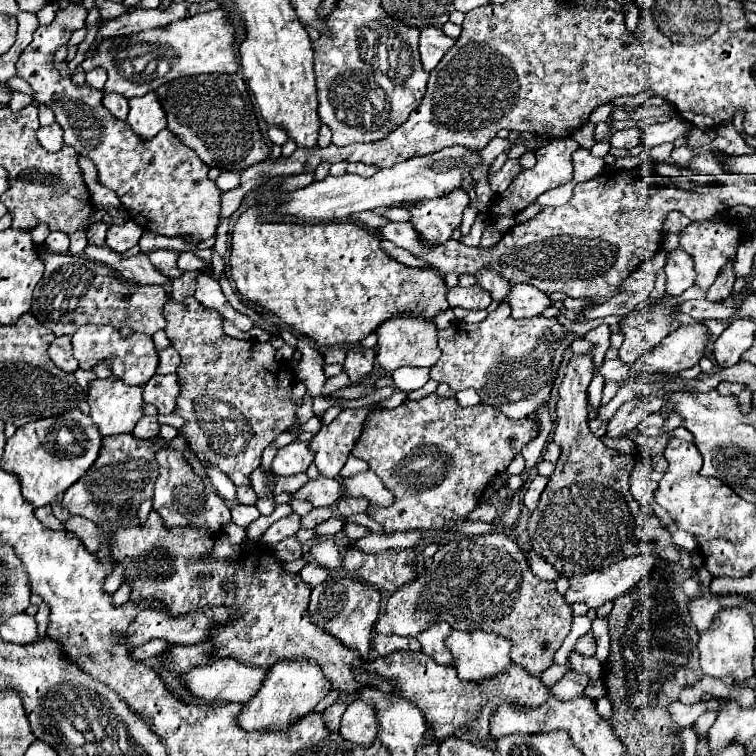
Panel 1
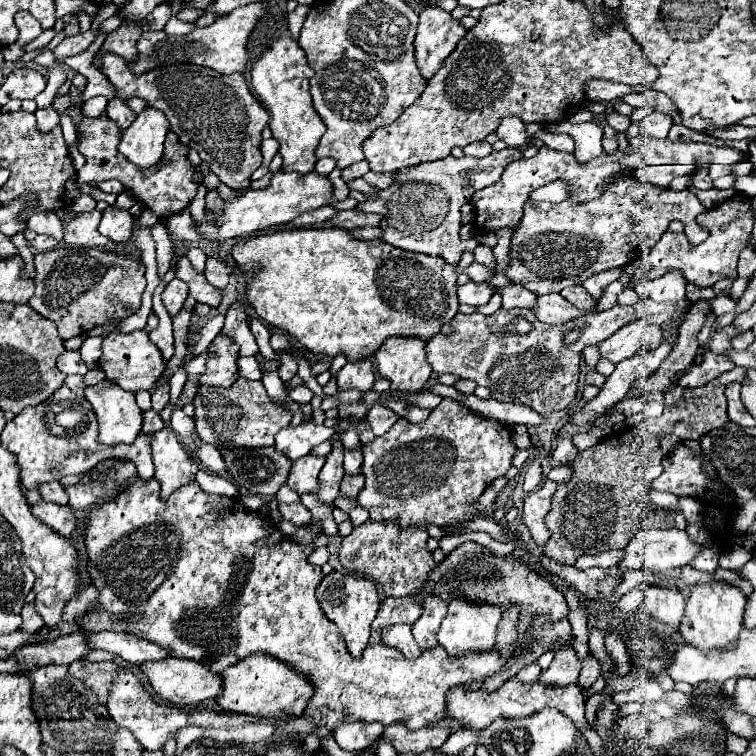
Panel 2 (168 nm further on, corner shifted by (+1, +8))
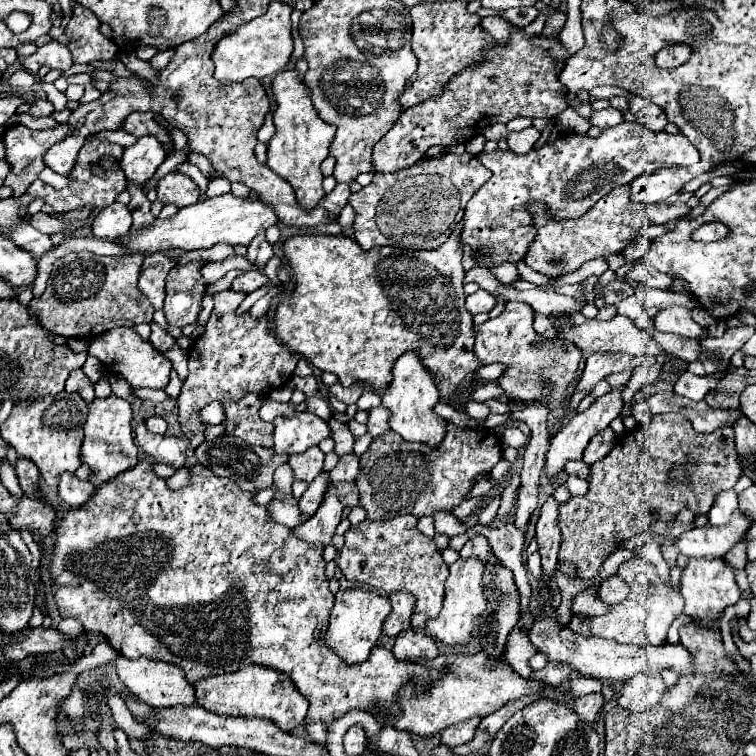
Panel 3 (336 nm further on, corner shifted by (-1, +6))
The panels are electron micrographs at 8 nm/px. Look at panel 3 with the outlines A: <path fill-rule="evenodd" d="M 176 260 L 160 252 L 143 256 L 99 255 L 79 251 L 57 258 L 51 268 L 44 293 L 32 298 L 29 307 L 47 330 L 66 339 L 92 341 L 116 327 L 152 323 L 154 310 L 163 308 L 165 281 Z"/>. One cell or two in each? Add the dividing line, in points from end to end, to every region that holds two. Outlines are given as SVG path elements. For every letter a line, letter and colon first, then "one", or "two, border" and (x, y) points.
A: two, border (144, 257), (137, 280), (137, 287), (155, 309)

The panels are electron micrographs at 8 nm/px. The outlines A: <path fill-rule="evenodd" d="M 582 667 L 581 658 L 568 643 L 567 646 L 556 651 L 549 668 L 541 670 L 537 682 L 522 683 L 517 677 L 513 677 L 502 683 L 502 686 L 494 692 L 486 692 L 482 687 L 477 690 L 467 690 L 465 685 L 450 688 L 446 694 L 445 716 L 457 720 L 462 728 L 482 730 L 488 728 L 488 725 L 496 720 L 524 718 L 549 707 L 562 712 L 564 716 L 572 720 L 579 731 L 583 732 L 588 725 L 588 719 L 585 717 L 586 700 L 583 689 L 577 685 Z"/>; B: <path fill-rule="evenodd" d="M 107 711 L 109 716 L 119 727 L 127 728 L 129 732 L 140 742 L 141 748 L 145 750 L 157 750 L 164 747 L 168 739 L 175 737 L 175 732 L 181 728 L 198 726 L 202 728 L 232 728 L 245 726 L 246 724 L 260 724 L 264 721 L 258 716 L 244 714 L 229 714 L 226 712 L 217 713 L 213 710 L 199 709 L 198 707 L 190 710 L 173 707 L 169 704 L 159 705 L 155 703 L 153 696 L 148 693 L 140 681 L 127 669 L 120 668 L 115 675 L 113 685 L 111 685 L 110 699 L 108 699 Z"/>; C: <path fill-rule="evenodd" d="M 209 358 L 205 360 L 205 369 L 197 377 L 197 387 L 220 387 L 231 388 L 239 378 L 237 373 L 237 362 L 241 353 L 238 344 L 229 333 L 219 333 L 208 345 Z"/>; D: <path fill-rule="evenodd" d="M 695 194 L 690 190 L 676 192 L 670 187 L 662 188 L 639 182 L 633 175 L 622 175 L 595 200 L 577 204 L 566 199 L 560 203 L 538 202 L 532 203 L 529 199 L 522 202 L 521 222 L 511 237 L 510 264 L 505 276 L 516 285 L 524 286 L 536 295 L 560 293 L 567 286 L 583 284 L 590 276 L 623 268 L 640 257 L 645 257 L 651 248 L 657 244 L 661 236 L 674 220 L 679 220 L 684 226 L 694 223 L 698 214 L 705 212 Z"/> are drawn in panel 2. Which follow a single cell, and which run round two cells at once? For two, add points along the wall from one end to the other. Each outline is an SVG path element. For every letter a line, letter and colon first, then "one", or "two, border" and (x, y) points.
A: two, border (538, 681), (556, 683), (558, 685), (576, 684)
B: one
C: one
D: one

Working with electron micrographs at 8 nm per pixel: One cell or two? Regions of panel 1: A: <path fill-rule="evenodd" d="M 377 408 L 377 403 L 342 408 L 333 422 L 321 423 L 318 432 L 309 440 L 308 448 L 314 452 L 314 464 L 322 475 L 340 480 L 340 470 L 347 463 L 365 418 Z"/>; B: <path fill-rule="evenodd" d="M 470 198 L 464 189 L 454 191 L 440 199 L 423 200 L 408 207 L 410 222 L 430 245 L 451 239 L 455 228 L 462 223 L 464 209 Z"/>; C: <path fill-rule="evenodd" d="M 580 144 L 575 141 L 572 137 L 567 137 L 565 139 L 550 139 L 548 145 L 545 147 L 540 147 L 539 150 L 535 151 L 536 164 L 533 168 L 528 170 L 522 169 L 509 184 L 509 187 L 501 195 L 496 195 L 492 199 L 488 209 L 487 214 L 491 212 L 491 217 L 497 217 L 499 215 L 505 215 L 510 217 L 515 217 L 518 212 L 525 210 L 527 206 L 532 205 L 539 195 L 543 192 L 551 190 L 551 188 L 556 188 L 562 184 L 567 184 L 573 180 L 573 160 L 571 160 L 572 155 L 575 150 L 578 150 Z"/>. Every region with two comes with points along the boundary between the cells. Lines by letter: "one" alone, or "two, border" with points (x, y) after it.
A: one
B: one
C: one

